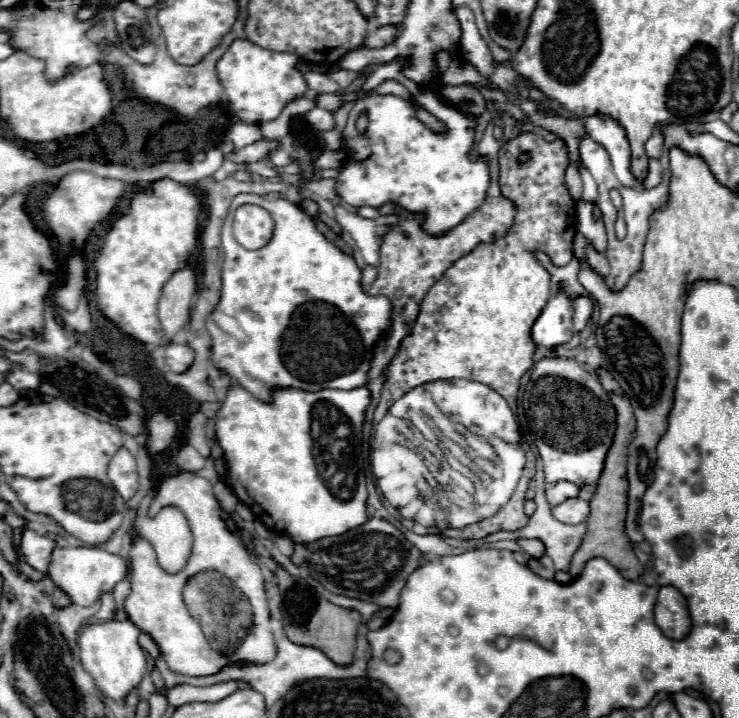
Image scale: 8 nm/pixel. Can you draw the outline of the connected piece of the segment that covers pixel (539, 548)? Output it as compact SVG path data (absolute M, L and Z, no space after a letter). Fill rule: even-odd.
M520 539L518 545L530 555L530 557L542 557L544 553L544 545L538 539Z

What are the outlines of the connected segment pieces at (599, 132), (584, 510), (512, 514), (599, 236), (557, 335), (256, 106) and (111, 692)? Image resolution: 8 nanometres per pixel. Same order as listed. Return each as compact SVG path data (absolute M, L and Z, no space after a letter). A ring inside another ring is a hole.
M596 113L584 117L584 129L608 151L618 181L626 187L640 187L640 181L630 171L631 150L624 127L616 119Z
M566 499L564 503L552 507L552 515L562 521L562 523L570 523L570 525L576 525L576 523L582 523L586 521L590 513L590 505L588 501L582 501L582 499Z
M528 451L526 453L526 467L524 467L524 475L512 495L512 499L494 515L494 517L488 517L480 523L474 523L474 525L468 525L468 527L462 527L462 529L444 529L440 531L440 535L444 537L458 537L458 539L482 539L494 531L500 531L500 529L506 529L506 531L516 531L516 529L522 529L526 523L528 523L528 517L524 513L524 493L526 493L526 487L528 487L528 481L534 477L534 453Z
M578 201L578 233L582 233L596 251L606 251L604 223L600 223L600 211L594 203Z
M554 295L538 317L538 325L532 327L532 339L536 345L554 349L568 343L574 335L572 329L572 301L568 295Z
M236 39L216 65L220 71L220 83L234 113L244 123L260 125L274 121L292 99L308 89L302 73L296 69L296 61L298 57L294 53L278 53L264 49L248 39Z
M100 621L86 625L84 631L78 637L80 647L80 661L84 669L94 677L96 687L104 697L110 699L124 699L138 683L142 681L146 673L146 655L138 645L140 629L132 621Z

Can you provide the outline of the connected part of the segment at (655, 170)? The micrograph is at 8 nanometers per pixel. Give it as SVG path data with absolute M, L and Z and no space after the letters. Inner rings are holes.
M650 159L650 169L646 173L646 177L642 179L642 189L650 189L650 187L656 187L662 179L662 167L656 159Z

